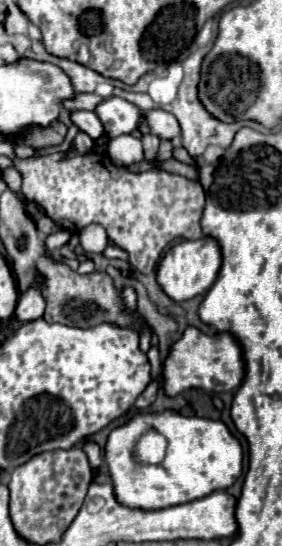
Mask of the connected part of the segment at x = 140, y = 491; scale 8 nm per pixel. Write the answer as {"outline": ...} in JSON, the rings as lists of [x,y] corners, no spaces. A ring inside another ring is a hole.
{"outline":[[[166,410],[162,414],[136,414],[126,426],[120,426],[112,430],[106,442],[106,468],[112,478],[116,498],[124,502],[126,506],[140,508],[140,510],[162,510],[170,508],[176,504],[186,504],[198,498],[208,496],[214,490],[226,490],[230,488],[236,478],[242,474],[242,446],[236,436],[230,434],[228,426],[222,420],[210,420],[210,418],[200,418],[200,416],[182,416],[178,412]],[[156,430],[162,436],[166,436],[168,446],[166,446],[166,456],[162,464],[138,464],[134,460],[134,448],[136,442],[140,440],[142,434]]]}

